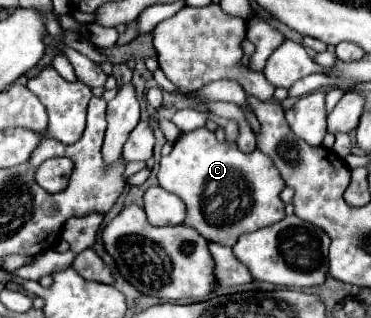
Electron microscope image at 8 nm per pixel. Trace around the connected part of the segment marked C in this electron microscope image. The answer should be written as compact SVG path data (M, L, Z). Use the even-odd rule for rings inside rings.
M207 127L181 133L169 157L161 159L159 185L179 195L187 205L187 225L195 227L207 241L231 247L243 233L269 227L285 217L279 193L285 181L271 159L257 153L241 153L231 141L217 141Z

